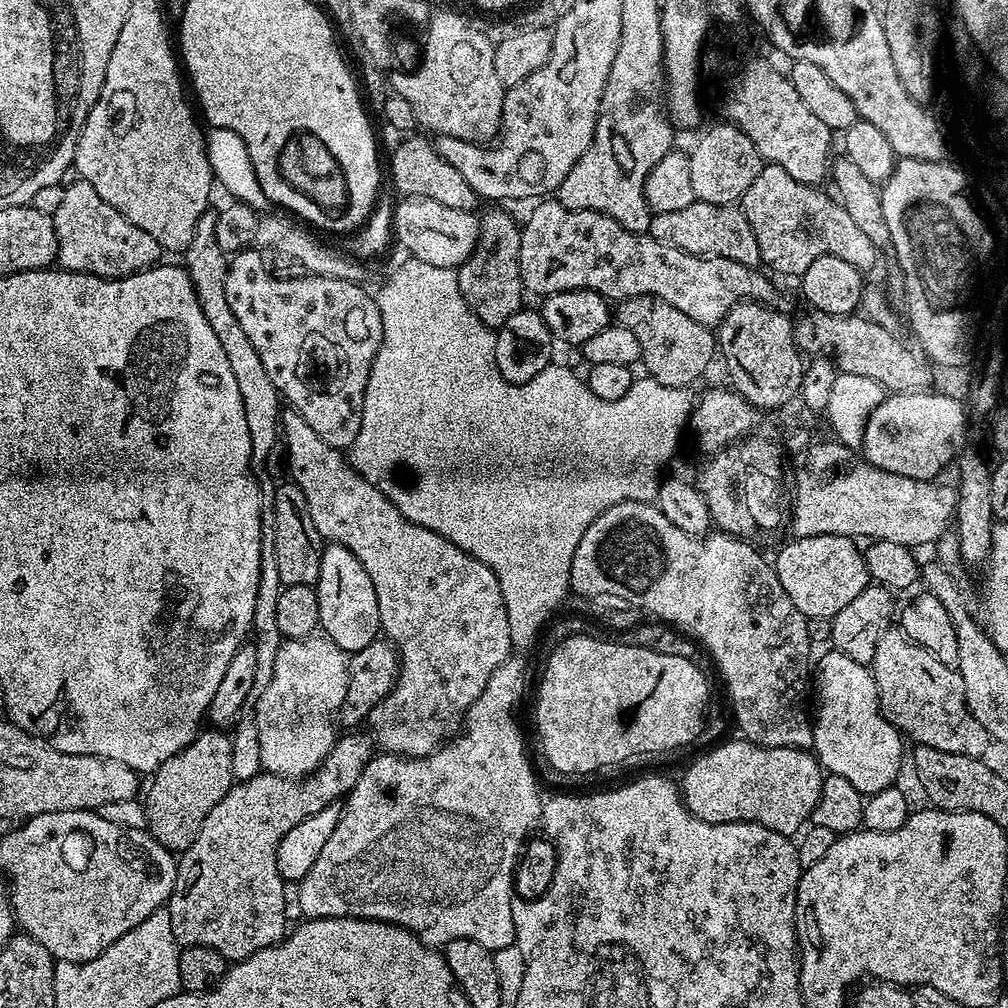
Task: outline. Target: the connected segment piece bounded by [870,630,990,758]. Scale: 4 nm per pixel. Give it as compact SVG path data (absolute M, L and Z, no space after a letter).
M889 630L882 634L870 667L878 686L880 713L909 741L959 756L985 755L990 737L967 708L962 674L953 665L938 662L930 650L918 646L903 632Z

